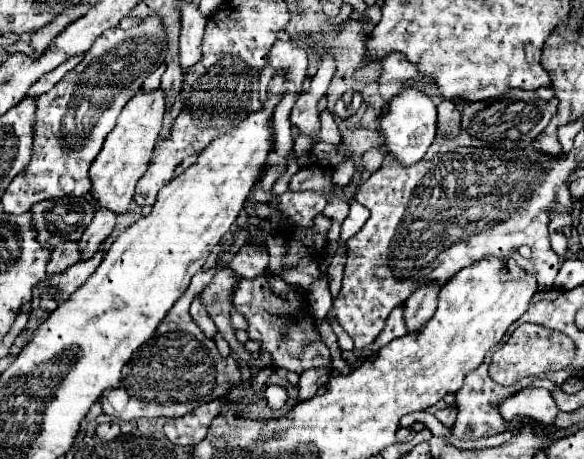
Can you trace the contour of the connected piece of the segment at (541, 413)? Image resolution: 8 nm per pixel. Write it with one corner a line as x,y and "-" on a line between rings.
522,388
514,396
506,398
500,406
500,412
506,420
512,420
514,414
526,416
530,414
538,422
554,422
558,416
558,404
552,394
544,388

